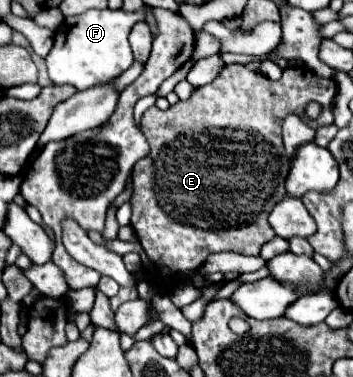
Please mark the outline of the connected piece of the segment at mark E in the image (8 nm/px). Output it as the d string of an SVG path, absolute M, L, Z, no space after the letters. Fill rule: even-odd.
M224 65L222 73L218 75L218 79L210 85L204 85L200 89L194 89L190 99L188 101L178 101L174 107L170 107L168 111L160 111L158 107L150 107L144 115L142 115L142 121L140 121L140 129L144 133L144 137L148 139L150 143L150 153L146 157L142 157L136 165L134 165L134 171L132 171L132 183L134 183L134 193L132 193L132 221L130 225L134 227L136 235L138 235L138 241L146 253L146 257L150 259L152 263L152 269L158 273L158 275L164 275L164 277L170 277L172 281L178 281L180 275L184 273L190 273L198 267L204 265L208 253L220 253L220 251L234 251L234 253L240 253L240 255L260 255L260 247L270 241L276 233L274 229L270 227L268 223L268 213L272 211L272 207L282 199L282 195L286 195L286 189L284 189L284 181L286 181L286 175L290 171L290 159L286 157L286 151L284 151L284 145L282 145L282 127L280 127L280 121L292 111L296 115L304 113L306 111L306 105L310 101L316 101L318 105L322 105L322 113L318 115L316 121L308 121L312 127L320 127L320 125L330 125L334 123L334 115L332 115L332 109L330 109L330 103L336 95L336 83L332 79L322 79L318 75L314 75L314 71L310 69L304 69L304 67L290 67L282 73L282 79L278 81L270 81L268 77L264 77L262 73L258 71L250 71L248 67L244 65Z

